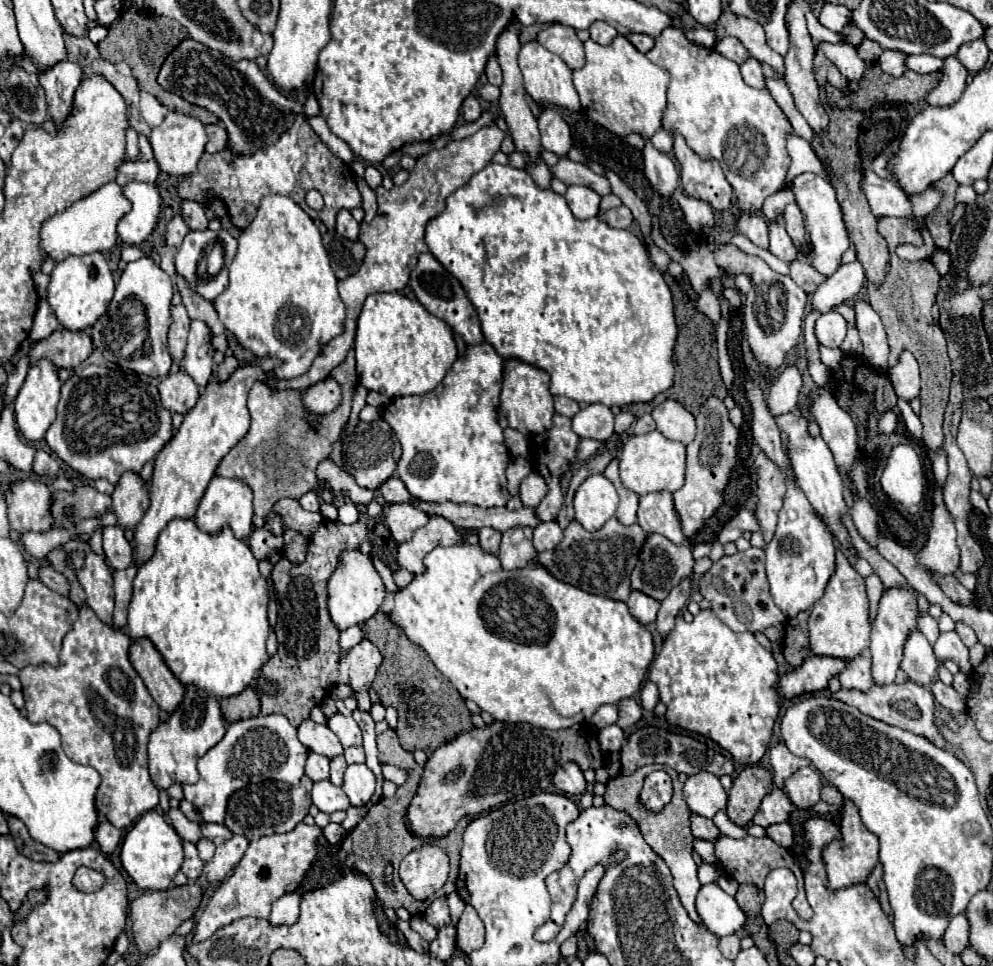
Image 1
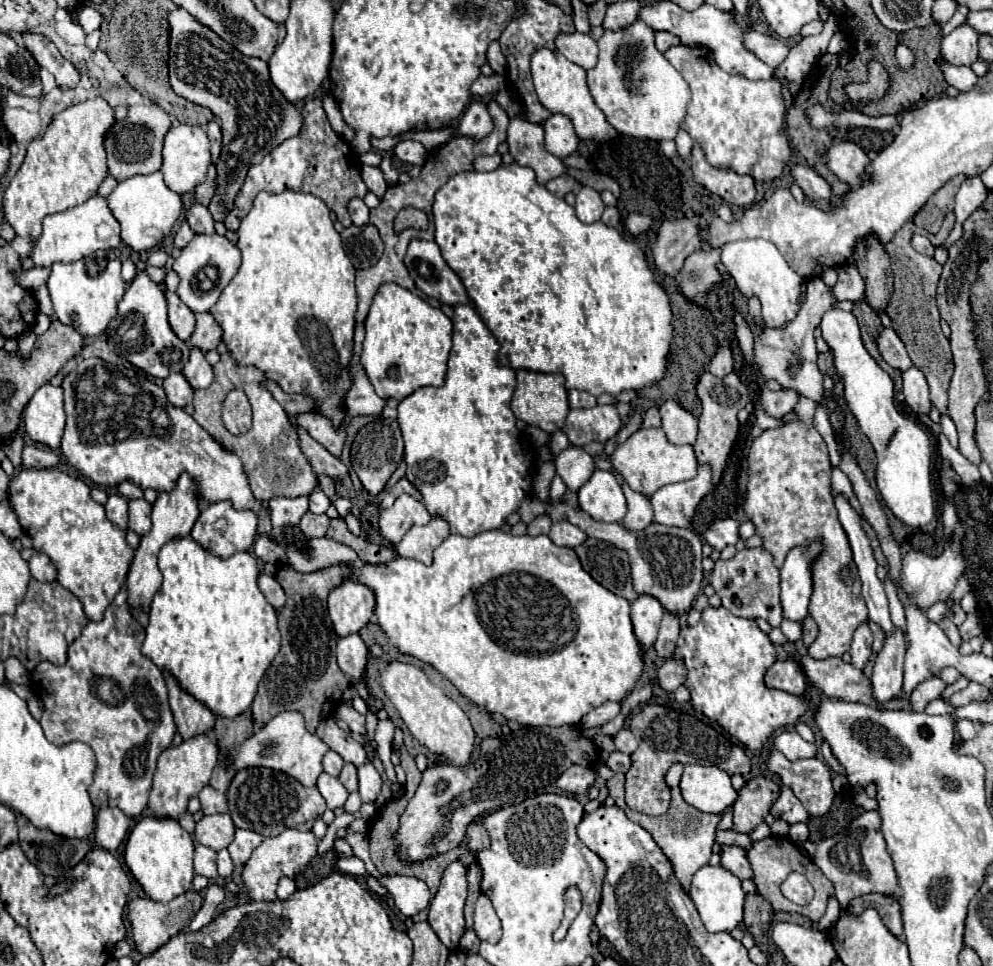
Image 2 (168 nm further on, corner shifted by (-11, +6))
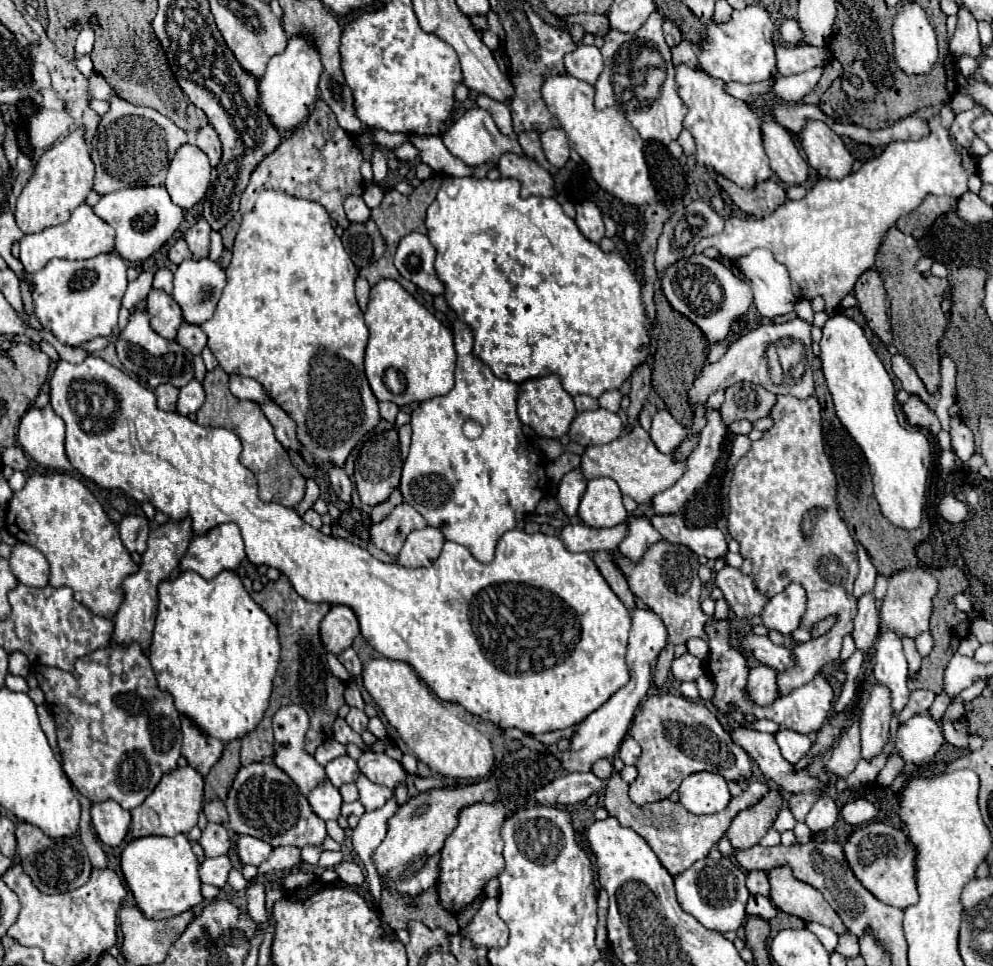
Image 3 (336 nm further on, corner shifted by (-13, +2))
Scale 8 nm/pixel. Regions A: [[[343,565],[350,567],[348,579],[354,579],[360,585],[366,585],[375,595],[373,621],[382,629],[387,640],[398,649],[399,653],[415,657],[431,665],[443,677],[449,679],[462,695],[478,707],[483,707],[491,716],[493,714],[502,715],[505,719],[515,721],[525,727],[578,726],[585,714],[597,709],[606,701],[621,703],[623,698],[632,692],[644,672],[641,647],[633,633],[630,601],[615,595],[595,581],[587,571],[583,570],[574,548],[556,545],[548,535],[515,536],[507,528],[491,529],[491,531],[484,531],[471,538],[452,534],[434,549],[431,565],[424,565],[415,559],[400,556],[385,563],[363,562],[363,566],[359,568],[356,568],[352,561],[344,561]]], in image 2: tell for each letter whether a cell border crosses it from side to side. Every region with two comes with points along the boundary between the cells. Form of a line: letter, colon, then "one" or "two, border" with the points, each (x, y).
A: one

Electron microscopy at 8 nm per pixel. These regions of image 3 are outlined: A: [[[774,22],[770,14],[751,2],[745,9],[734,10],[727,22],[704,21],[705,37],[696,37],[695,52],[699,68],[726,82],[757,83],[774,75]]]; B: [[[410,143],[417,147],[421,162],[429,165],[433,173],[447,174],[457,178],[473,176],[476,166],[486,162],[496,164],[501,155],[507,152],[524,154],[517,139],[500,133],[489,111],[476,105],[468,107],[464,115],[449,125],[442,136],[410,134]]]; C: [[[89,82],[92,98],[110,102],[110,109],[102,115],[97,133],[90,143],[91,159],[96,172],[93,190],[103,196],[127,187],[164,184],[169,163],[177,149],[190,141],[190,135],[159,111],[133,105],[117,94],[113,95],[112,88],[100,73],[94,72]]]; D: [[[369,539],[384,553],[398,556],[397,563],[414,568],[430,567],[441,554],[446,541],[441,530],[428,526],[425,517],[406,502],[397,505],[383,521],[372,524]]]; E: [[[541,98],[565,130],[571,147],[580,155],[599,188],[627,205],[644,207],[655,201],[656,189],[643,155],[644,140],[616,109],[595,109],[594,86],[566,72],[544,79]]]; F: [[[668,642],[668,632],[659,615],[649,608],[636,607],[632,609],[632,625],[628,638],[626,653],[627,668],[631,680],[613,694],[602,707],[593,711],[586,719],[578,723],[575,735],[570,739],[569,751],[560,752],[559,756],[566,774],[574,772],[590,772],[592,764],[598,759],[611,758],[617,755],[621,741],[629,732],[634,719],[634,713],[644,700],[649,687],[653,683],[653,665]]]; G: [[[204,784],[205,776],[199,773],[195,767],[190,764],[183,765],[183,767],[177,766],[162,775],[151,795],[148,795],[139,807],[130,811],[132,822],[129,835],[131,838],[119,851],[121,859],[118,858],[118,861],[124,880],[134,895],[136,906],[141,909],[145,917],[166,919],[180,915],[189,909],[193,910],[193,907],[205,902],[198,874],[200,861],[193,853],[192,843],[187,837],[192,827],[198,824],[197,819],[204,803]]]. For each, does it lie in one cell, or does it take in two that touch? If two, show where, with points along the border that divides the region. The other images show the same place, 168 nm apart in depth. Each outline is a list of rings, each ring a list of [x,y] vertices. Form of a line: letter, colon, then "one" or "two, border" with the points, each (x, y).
A: one
B: two, border (441, 136), (440, 139), (444, 145), (455, 156), (475, 166)
C: one
D: two, border (427, 526), (413, 530), (406, 537), (398, 552), (398, 556)
E: one
F: one
G: two, border (186, 834), (178, 832), (173, 836), (149, 834), (131, 837)

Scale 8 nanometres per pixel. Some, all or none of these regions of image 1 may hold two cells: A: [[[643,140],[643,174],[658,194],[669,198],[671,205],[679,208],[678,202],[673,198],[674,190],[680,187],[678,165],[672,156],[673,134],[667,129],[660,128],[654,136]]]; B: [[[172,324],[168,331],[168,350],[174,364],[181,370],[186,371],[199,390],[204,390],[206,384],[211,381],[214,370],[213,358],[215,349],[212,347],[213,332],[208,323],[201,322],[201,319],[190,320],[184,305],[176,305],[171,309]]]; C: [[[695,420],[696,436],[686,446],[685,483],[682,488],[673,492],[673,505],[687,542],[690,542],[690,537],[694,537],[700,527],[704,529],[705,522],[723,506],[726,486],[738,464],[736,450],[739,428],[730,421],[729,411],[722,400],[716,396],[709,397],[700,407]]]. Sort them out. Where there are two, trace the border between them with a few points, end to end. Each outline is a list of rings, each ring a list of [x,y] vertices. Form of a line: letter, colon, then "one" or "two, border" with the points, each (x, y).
A: two, border (649, 138), (650, 142), (658, 150), (671, 154)
B: two, border (191, 320), (184, 354), (177, 364)
C: one

